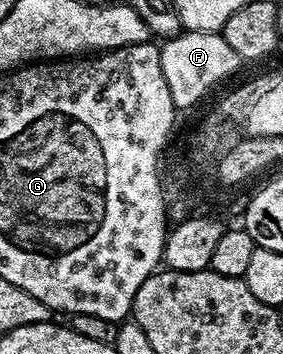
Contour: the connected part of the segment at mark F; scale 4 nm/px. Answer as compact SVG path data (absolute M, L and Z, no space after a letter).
M181 31L179 36L169 36L159 45L162 75L170 86L170 98L177 109L192 108L219 80L232 76L242 67L242 61L230 50L226 38L220 32Z

